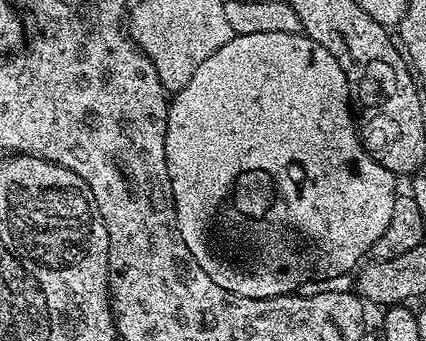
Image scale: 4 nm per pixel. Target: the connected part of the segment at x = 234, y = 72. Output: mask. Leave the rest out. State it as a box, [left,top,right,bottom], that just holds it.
[165,32,397,299]

